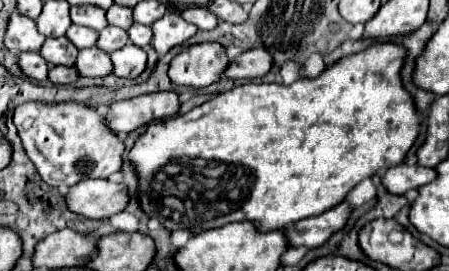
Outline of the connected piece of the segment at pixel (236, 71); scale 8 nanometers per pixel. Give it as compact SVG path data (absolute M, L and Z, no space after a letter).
M249 49L229 63L225 75L229 79L261 79L273 67L273 57L261 49Z

